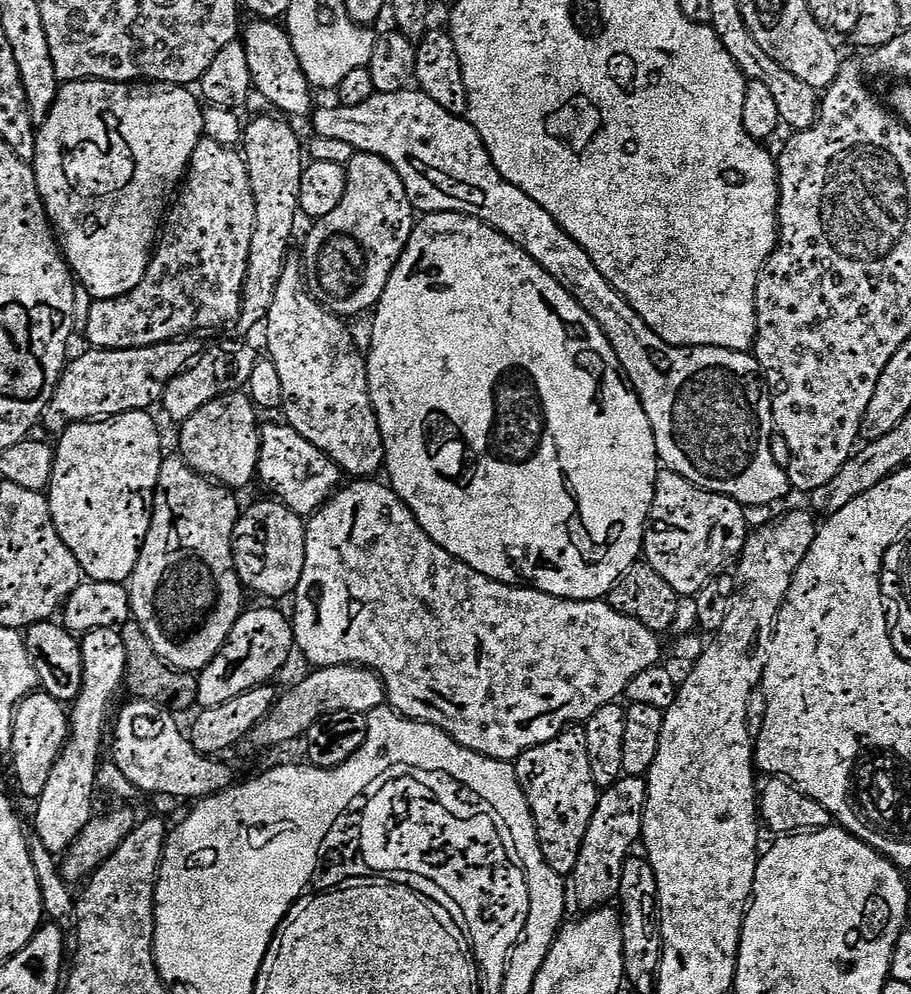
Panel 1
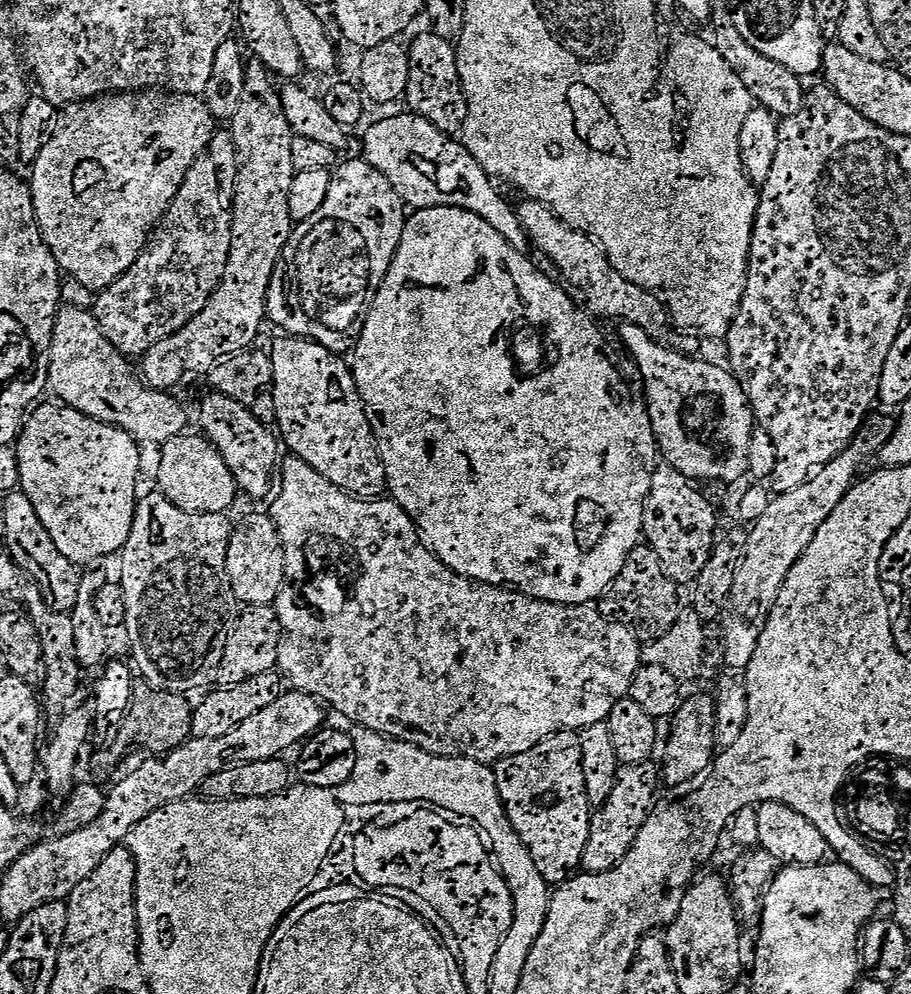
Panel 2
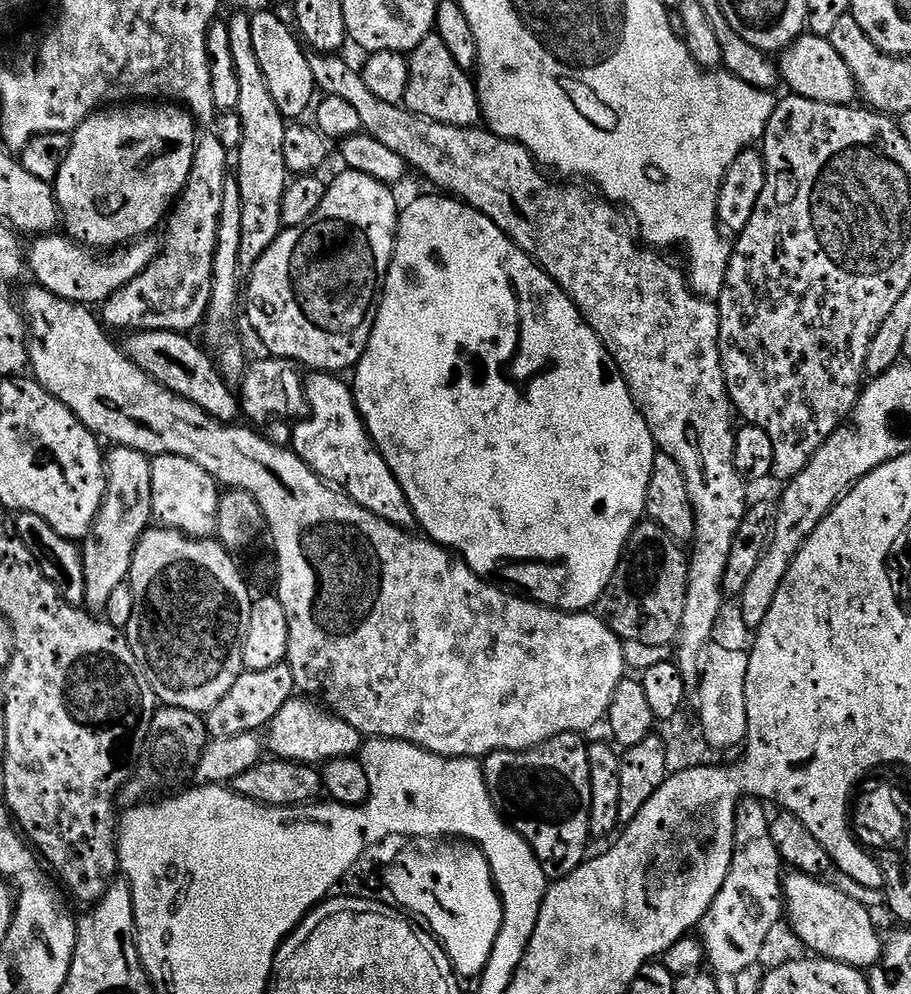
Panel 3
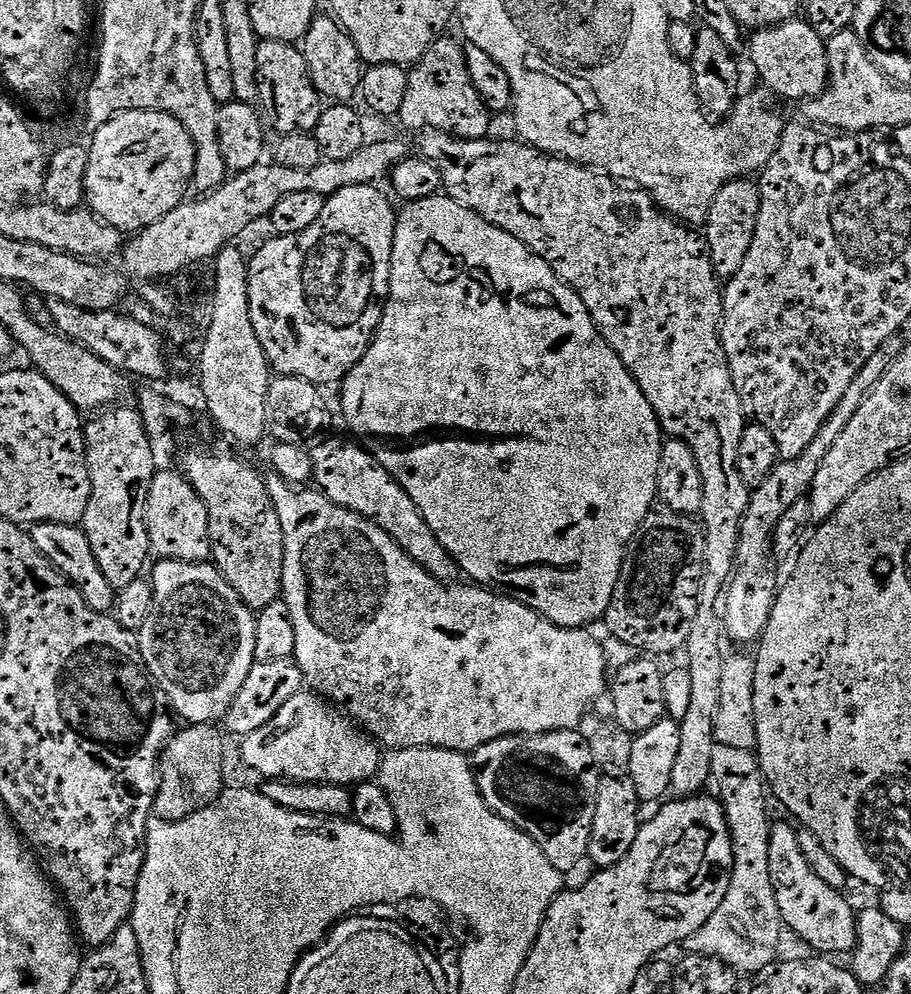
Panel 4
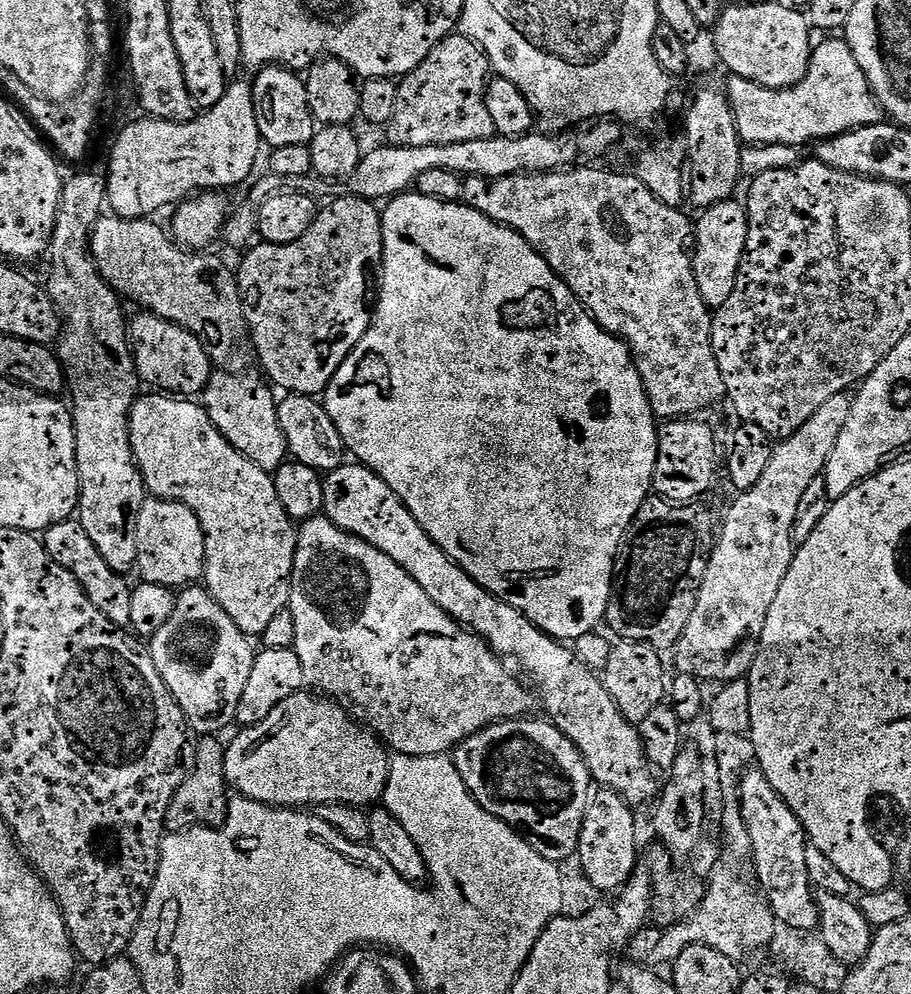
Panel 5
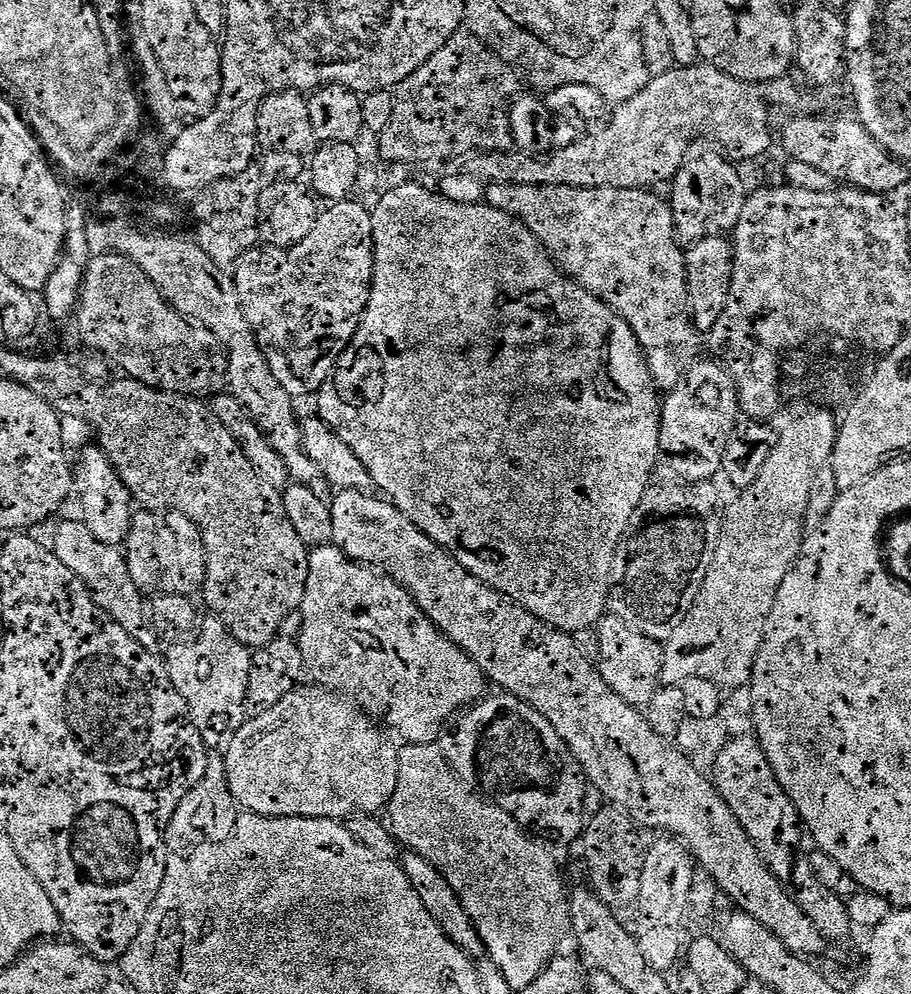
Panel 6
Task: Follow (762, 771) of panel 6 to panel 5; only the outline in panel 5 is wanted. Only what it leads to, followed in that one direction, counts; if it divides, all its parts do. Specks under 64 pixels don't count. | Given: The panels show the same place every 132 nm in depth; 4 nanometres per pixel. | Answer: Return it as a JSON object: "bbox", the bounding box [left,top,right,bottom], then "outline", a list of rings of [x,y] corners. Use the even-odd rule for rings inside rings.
{"bbox":[740,770,819,930],"outline":[[[749,770],[741,778],[740,802],[742,818],[745,819],[753,847],[753,866],[756,868],[758,888],[777,921],[799,930],[819,929],[816,892],[807,876],[806,850],[810,841],[804,835],[802,822],[794,810],[786,806],[774,786],[770,786],[766,774],[758,770]]]}

